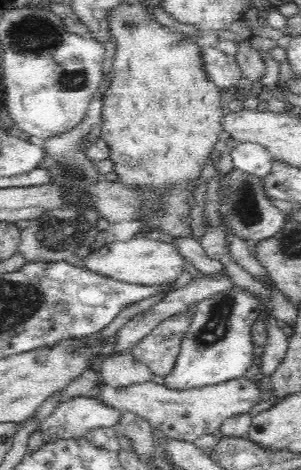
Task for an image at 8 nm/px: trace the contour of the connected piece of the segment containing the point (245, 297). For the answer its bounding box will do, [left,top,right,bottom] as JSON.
[164,287,261,392]

